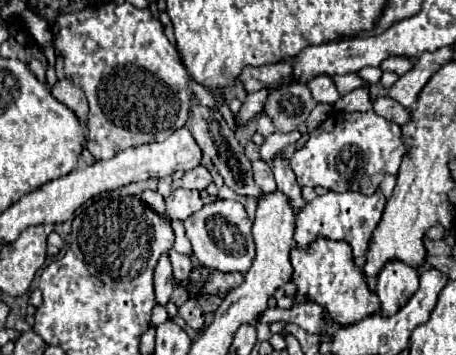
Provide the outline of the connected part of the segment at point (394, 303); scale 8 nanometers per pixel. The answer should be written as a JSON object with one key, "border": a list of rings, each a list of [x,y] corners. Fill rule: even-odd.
{"border":[[[399,260],[387,262],[379,274],[377,296],[381,302],[379,314],[393,316],[419,288],[419,272]]]}

